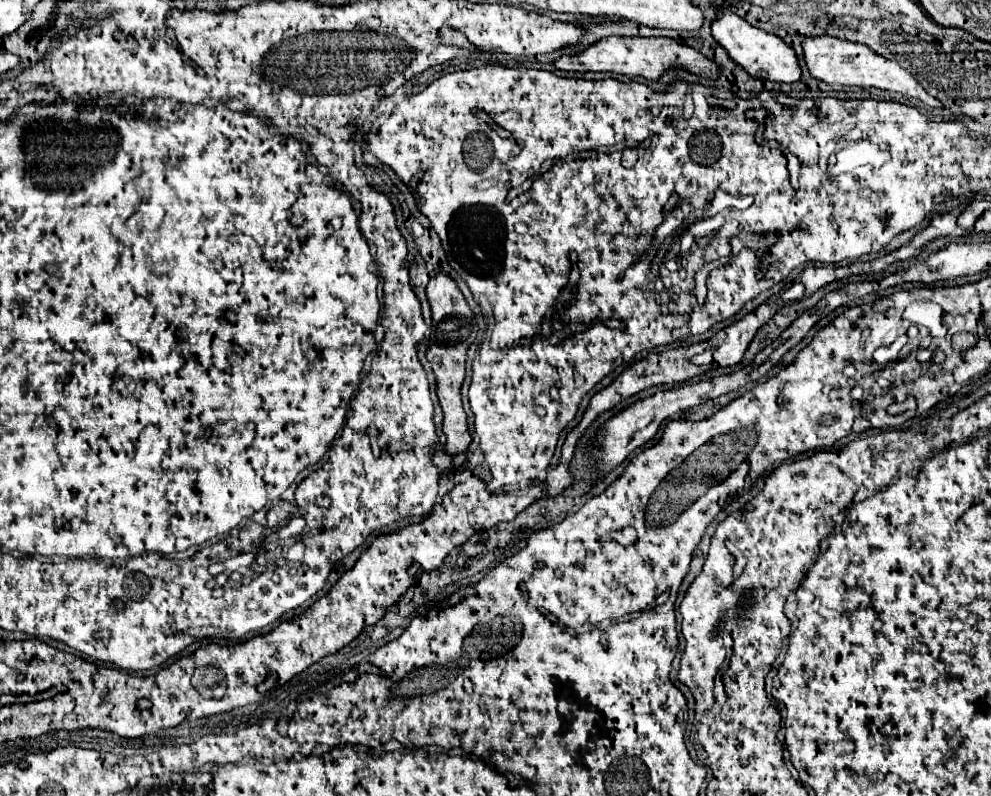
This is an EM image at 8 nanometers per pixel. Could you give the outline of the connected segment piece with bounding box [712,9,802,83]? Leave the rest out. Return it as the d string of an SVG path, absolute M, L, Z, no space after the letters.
M724 9L718 13L718 19L712 23L712 35L714 39L728 51L730 59L738 63L742 69L746 69L754 79L772 81L772 83L796 83L800 81L800 65L794 49L786 45L780 37L752 27L742 17L734 15L732 11Z

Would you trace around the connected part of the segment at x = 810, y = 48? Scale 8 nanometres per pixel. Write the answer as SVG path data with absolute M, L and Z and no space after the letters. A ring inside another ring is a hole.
M808 37L802 43L806 65L810 69L810 75L814 79L820 79L830 85L844 85L844 87L864 87L864 89L888 89L894 93L902 93L908 97L916 97L924 101L930 107L942 107L942 103L926 93L926 89L906 71L902 69L896 61L884 59L876 55L872 49L868 49L862 43L848 43L840 41L836 37Z

